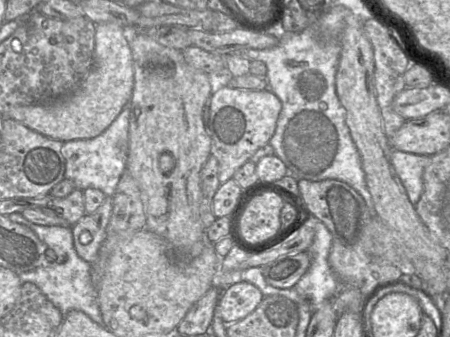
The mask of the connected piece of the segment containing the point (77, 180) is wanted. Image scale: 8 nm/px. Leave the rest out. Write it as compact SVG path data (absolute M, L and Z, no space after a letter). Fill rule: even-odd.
M126 106L98 136L63 142L61 151L65 160L64 178L71 180L75 188L95 188L106 196L113 197L120 177L126 170L129 119L130 108Z

